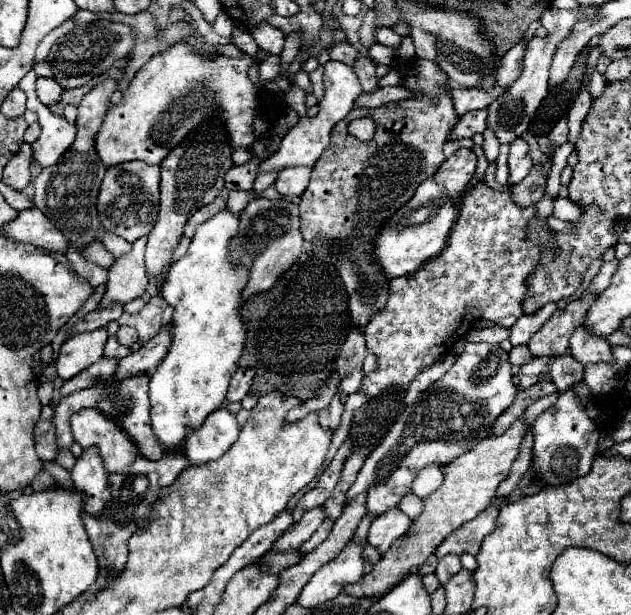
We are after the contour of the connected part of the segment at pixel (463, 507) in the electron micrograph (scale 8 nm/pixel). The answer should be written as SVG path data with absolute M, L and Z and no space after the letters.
M517 420L509 426L505 434L485 438L475 448L467 450L459 458L445 464L443 484L431 496L423 498L425 508L421 516L413 520L407 534L403 534L391 544L391 548L381 556L381 560L375 564L375 568L369 574L365 574L355 584L343 586L343 592L355 598L379 598L387 594L397 582L401 582L411 572L411 568L419 568L435 552L435 548L445 540L449 532L469 522L479 512L483 512L489 506L491 498L495 496L499 482L507 478L509 468L519 454L519 444L523 440L523 434L525 434L525 422Z

